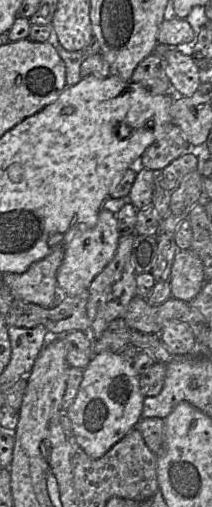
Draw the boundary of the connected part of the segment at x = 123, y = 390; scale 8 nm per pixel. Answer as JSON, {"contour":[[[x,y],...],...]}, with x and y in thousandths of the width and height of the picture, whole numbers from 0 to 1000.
{"contour":[[[491,692],[443,700],[392,730],[368,775],[321,805],[344,860],[425,903],[472,905],[533,878],[642,844],[670,824],[679,787],[660,740],[566,696]]]}

